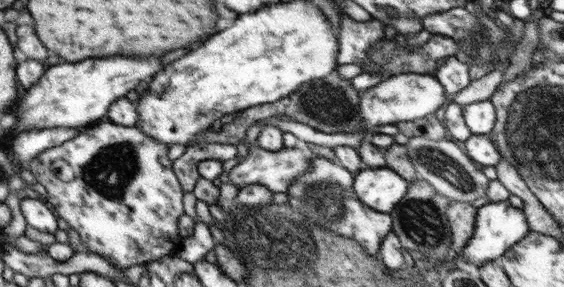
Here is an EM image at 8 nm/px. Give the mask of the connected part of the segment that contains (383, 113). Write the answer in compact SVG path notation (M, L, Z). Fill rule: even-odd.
M431 74L387 75L377 85L359 92L360 123L358 128L353 128L353 131L432 116L432 113L445 102L445 99L446 92L442 84Z

